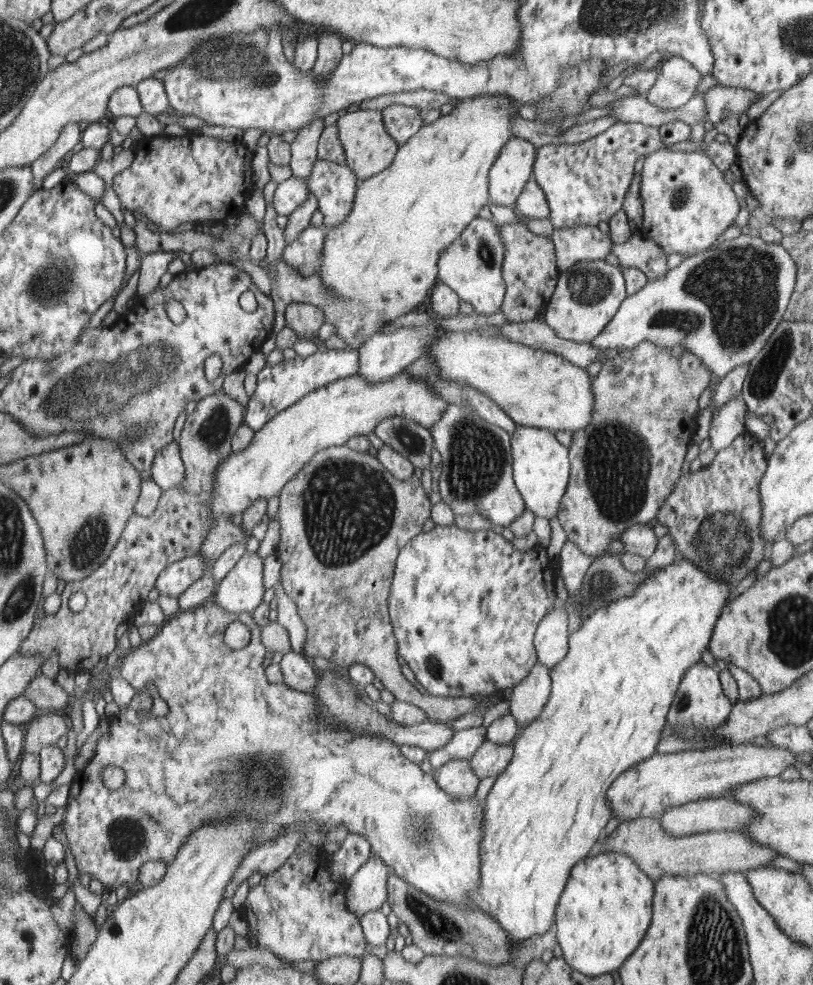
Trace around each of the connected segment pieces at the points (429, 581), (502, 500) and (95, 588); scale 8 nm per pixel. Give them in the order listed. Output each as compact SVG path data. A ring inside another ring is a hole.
M452 524L450 526L436 525L429 532L421 532L401 549L397 557L396 572L393 574L393 586L389 597L389 614L394 625L394 634L397 639L398 654L402 655L404 662L414 672L416 680L434 696L439 697L481 697L492 695L496 690L505 690L515 687L520 681L532 672L538 662L535 644L537 626L540 620L554 608L556 592L552 588L552 566L546 550L537 545L528 551L517 550L512 542L504 539L502 534L494 532L491 528L475 531L466 531Z
M466 398L463 406L449 404L442 418L430 428L434 449L441 454L440 496L455 516L478 513L490 522L510 526L527 509L512 480L513 456L510 456L510 436L481 414Z
M223 390L204 397L197 402L196 408L186 417L186 421L180 434L179 448L182 459L185 462L186 480L180 487L163 491L156 508L150 516L134 513L129 518L116 548L109 554L108 560L84 580L66 583L61 593L61 605L55 614L42 614L34 625L33 632L25 638L19 652L38 653L44 657L44 662L48 662L53 650L57 650L59 666L68 668L70 671L85 670L91 671L102 658L107 658L108 654L114 650L114 634L118 624L122 624L126 618L134 616L134 612L140 608L138 602L146 602L150 590L157 584L160 572L166 566L174 562L181 561L183 558L192 557L199 554L202 542L209 533L210 522L212 522L212 494L214 482L217 478L217 470L223 461L232 454L230 442L232 436L241 428L244 417L244 406L237 399L233 399ZM74 592L83 592L87 601L84 609L80 612L70 611L68 600Z

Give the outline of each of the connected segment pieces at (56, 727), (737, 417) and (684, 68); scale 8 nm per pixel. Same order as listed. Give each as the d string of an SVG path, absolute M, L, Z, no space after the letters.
M41 711L23 727L23 752L40 754L46 747L56 745L67 734L70 723L52 711Z
M742 396L724 402L724 406L713 414L707 446L712 446L716 453L726 448L738 435L745 432L745 418L748 408Z
M670 56L658 66L658 80L647 92L650 103L661 109L680 109L692 100L702 73L685 58Z

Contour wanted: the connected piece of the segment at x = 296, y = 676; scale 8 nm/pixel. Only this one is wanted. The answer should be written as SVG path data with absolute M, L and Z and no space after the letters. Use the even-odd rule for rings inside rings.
M291 650L279 663L283 682L294 690L312 695L318 686L318 670L312 668L302 653Z

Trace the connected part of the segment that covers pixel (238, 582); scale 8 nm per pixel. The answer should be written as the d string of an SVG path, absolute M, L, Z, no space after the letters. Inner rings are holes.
M246 552L217 584L211 601L230 613L253 613L264 596L262 558Z

